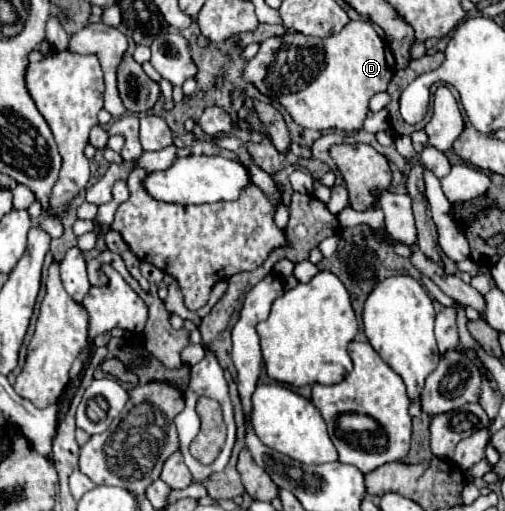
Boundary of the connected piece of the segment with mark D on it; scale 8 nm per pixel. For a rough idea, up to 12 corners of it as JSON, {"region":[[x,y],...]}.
{"region":[[370,22],[260,42],[244,82],[298,126],[362,130],[394,56]]}

